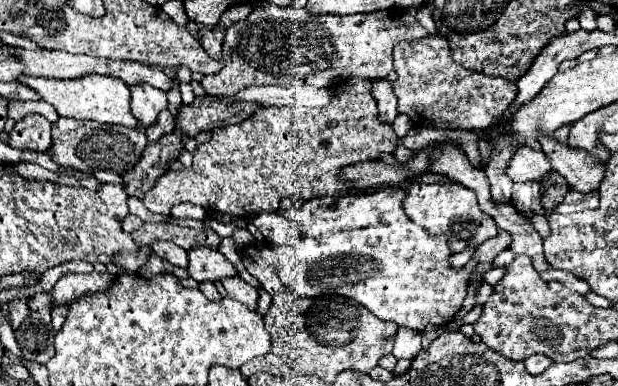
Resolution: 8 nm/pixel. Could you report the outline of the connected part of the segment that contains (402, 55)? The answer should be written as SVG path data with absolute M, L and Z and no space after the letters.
M436 34L429 37L413 40L411 42L401 41L395 45L393 51L395 57L395 73L397 81L393 83L395 95L399 99L399 113L405 113L413 127L433 127L433 129L477 129L483 131L491 127L495 117L499 117L515 99L515 83L507 81L503 77L487 77L483 73L465 69L457 65L451 57L451 47L442 35Z

